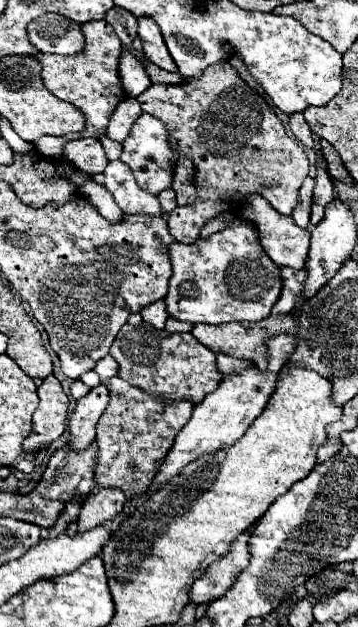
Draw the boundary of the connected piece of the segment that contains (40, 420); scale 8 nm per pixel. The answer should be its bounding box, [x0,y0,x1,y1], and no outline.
[22,375,70,453]

